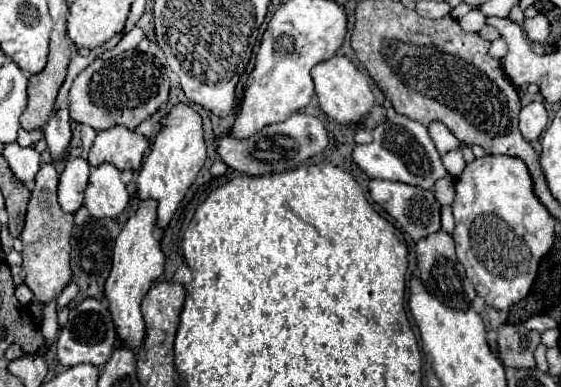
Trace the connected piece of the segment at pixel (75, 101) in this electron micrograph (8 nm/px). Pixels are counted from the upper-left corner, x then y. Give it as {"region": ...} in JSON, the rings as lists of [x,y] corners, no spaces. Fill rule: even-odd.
{"region":[[[138,49],[124,51],[112,59],[94,59],[72,83],[70,89],[70,117],[76,123],[86,123],[94,127],[96,131],[110,129],[114,125],[124,125],[128,129],[136,129],[144,119],[148,119],[152,113],[160,109],[162,103],[168,101],[168,91],[170,91],[170,79],[166,69],[160,65],[160,61],[154,55],[140,53]]]}

